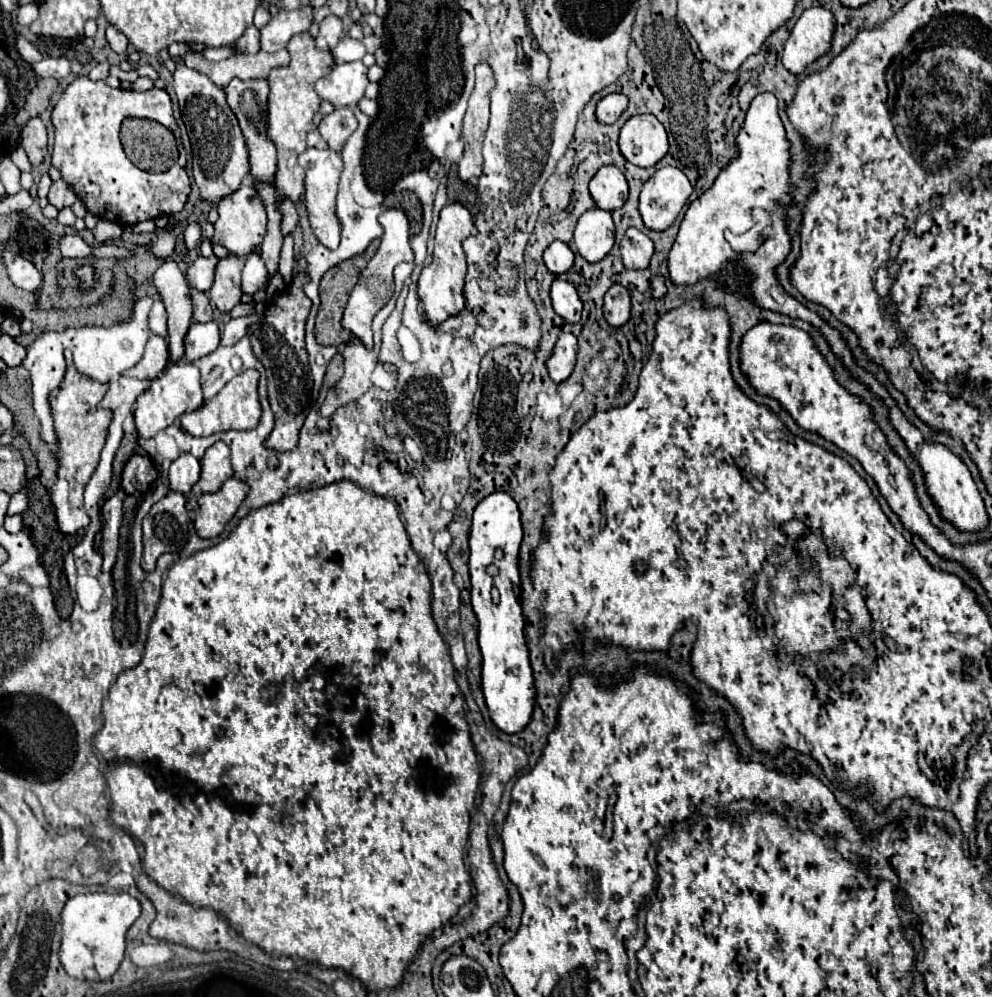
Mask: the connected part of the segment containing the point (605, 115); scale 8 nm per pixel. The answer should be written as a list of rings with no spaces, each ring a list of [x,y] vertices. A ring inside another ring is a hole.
[[[612,93],[598,101],[596,117],[600,123],[614,123],[628,107],[628,97],[624,93]]]

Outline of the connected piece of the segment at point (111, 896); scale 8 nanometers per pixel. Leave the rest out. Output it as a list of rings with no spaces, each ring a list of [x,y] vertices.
[[[86,893],[68,899],[61,912],[60,962],[76,979],[110,979],[124,959],[126,933],[140,915],[140,903],[128,893]]]

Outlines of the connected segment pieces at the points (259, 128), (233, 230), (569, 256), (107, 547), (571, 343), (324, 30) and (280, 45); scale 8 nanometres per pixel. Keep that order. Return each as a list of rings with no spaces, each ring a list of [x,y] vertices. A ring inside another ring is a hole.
[[[232,79],[224,91],[228,95],[228,105],[234,111],[234,115],[238,117],[242,133],[248,143],[250,175],[254,179],[262,179],[262,181],[272,179],[272,175],[276,171],[276,147],[266,137],[266,101],[268,101],[268,91],[270,91],[268,81],[266,79],[250,79],[250,81]]]
[[[246,181],[246,183],[240,185],[240,189],[236,193],[224,197],[216,207],[218,207],[220,217],[214,223],[216,233],[214,233],[212,241],[226,247],[226,249],[230,249],[238,257],[252,253],[252,249],[256,245],[260,245],[262,237],[266,235],[266,209],[264,209],[264,203],[258,197],[256,189]]]
[[[554,241],[554,243],[544,251],[544,263],[546,263],[546,267],[548,267],[552,273],[556,273],[556,275],[566,273],[566,271],[570,271],[572,265],[574,265],[574,251],[572,251],[566,243]]]
[[[112,495],[102,505],[102,571],[110,571],[118,551],[118,531],[122,525],[122,497]]]
[[[562,333],[552,351],[552,357],[548,359],[548,375],[554,383],[562,383],[572,375],[576,355],[578,355],[576,337],[572,333]]]
[[[326,17],[322,23],[320,23],[320,33],[316,37],[316,45],[320,49],[334,49],[338,45],[342,37],[342,19],[340,17]]]
[[[306,5],[300,7],[296,11],[278,11],[278,15],[274,15],[270,19],[270,23],[260,31],[260,45],[262,51],[274,53],[280,51],[288,45],[290,37],[308,31],[308,27],[314,21],[314,7]]]

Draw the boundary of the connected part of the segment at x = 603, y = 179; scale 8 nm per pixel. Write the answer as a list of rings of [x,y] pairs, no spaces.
[[[614,165],[602,167],[590,181],[590,195],[600,209],[620,209],[628,197],[628,183],[624,173]]]

